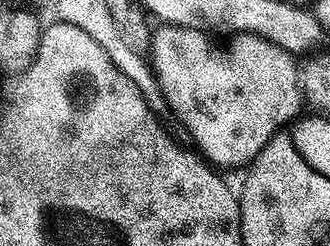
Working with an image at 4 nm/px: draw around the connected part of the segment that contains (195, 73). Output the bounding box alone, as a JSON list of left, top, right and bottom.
[150,26,305,167]

